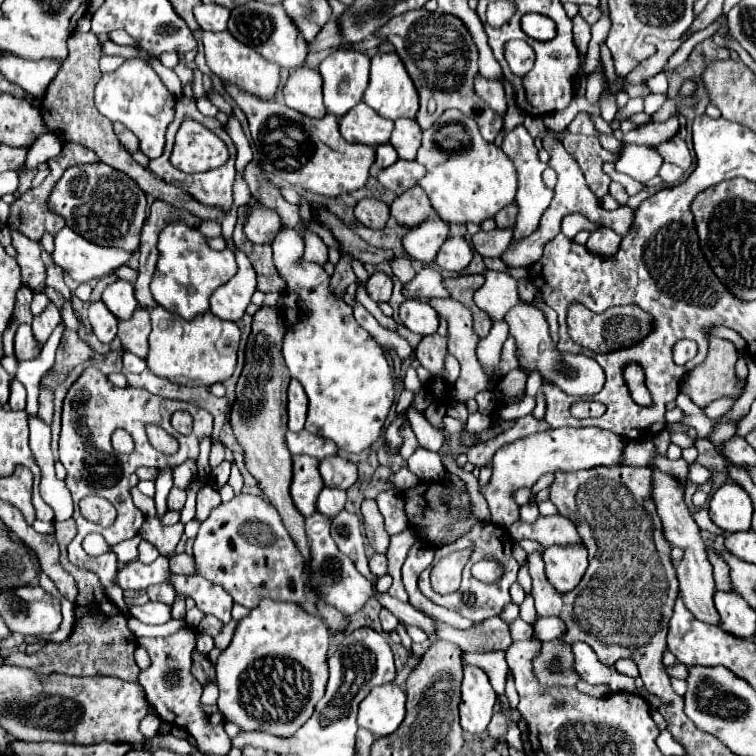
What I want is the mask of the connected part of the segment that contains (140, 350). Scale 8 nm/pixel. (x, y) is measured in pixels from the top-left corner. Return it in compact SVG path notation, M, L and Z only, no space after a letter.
M137 307L127 323L119 323L119 339L123 347L137 357L147 357L149 333L151 333L151 321L149 311L145 307Z

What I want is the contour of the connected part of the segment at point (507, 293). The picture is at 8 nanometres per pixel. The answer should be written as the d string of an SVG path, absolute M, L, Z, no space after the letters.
M487 269L485 283L475 291L475 305L483 309L491 321L503 321L505 313L517 303L517 281L509 273Z

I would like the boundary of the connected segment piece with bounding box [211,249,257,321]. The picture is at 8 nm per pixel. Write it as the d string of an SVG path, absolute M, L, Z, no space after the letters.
M237 249L235 257L239 265L235 277L231 277L211 295L211 313L217 315L219 319L229 319L229 321L239 321L243 317L257 285L255 269L249 263L247 255Z

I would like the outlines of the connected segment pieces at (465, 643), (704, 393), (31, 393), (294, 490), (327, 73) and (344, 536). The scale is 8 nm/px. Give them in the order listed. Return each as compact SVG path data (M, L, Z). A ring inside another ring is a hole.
M491 617L483 623L469 627L469 629L455 629L455 627L449 627L439 621L437 635L439 635L439 639L457 643L467 653L471 653L471 651L485 653L485 651L497 651L497 649L507 651L509 645L513 643L509 625L499 617Z
M711 337L707 359L687 373L687 383L683 383L681 391L701 409L721 397L739 397L745 383L739 383L735 377L737 359L739 353L731 341Z
M59 329L53 331L53 335L45 343L45 349L43 349L43 353L41 353L39 359L33 359L33 361L21 361L21 359L17 359L19 369L17 369L15 379L21 381L25 385L25 389L27 389L27 409L25 411L31 417L37 417L37 411L39 411L39 405L37 405L39 379L43 377L43 373L47 373L53 367L53 363L55 363L55 351L57 351L61 335L63 335L63 331L59 331Z
M293 455L293 483L291 483L291 499L303 517L311 517L315 513L315 501L321 493L323 479L317 471L319 461L307 455Z
M337 49L319 65L327 113L343 117L355 107L369 85L369 55Z
M341 511L333 521L331 521L331 537L337 543L339 551L345 553L359 573L363 573L369 581L375 581L367 567L367 557L363 551L363 533L361 533L361 521L357 515L349 511Z

